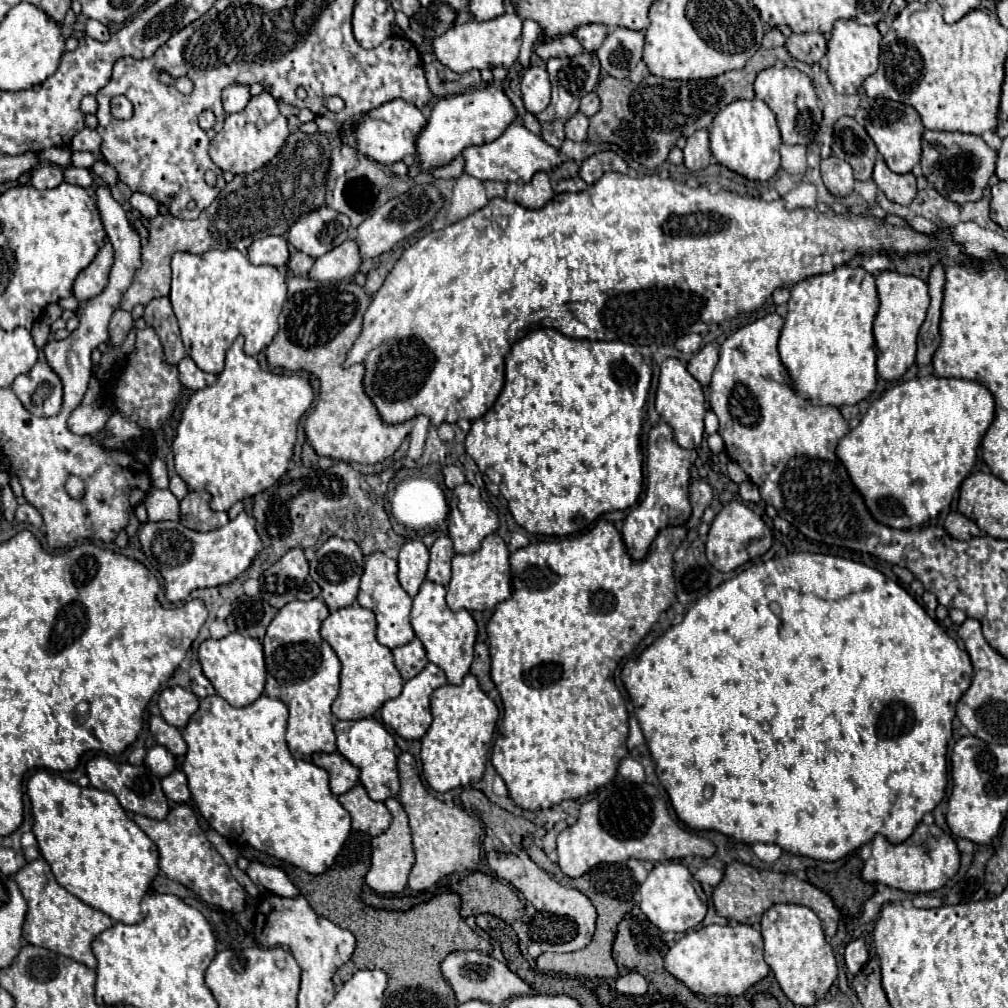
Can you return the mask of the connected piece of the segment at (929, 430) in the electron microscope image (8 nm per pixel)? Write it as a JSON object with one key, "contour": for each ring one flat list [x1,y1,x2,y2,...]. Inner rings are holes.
{"contour":[[935,375,915,377,887,389,877,401,871,403,861,423,837,445,837,457,849,471,853,485,861,491,865,507,869,507,877,523,893,529,909,529,913,525,919,527,937,517,943,507,951,505,961,481,975,465,977,449,993,417,993,395,981,383,967,379,943,379]]}

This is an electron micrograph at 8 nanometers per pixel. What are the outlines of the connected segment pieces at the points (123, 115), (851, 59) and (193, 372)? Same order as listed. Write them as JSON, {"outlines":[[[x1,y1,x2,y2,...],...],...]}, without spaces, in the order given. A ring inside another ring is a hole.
{"outlines":[[[124,96,121,102,116,102,114,104,114,110,112,110,112,115,115,115,117,119,129,119,133,115,133,106,131,102]],[[839,19,833,25,831,37,827,41,827,75,831,85,837,93,857,93,863,81,877,71,879,65,879,47,881,47,881,33,875,25,859,25,853,19]],[[185,357,181,363,179,363,179,379,185,387,197,391,197,389,203,389,207,387,207,373,201,371,191,357]]]}

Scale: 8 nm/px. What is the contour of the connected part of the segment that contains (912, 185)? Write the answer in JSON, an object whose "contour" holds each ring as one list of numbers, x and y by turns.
{"contour":[[879,155,875,161,875,169,873,169,873,181,877,183,877,187,887,195,887,199,899,203,899,205,909,205,917,193,917,183,915,183,915,175,913,173,893,173,883,157]]}

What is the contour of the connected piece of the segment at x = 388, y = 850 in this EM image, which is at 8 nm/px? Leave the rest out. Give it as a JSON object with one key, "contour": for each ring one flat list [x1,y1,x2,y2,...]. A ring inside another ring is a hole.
{"contour":[[391,797,385,801,385,805,387,805,389,813,393,815,393,823,385,833,373,837,371,869,365,875,365,881,375,893,401,893,407,885,407,875,409,875,413,861,415,861,413,845,411,845,411,831,409,831,409,823,407,823,407,813,403,811,401,803]]}

